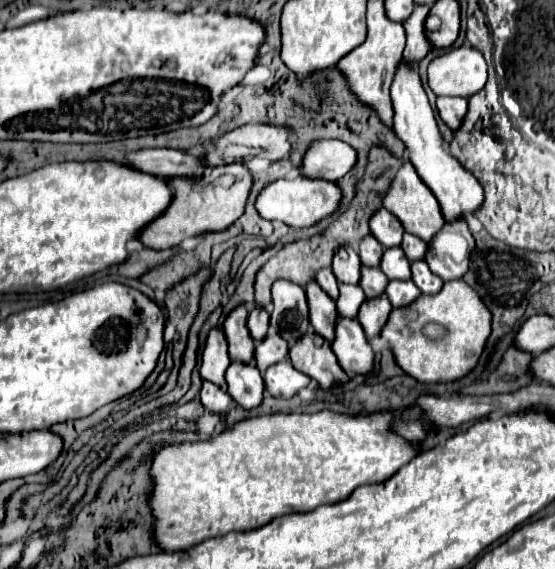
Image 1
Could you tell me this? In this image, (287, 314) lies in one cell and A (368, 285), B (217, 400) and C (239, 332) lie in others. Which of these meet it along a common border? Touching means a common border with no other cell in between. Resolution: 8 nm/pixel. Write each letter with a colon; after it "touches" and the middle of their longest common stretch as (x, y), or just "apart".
A: apart
B: apart
C: apart

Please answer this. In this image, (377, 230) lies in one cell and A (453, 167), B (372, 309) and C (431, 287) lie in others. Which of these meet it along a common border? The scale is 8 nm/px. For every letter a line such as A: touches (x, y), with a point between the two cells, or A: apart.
A: apart
B: apart
C: apart

